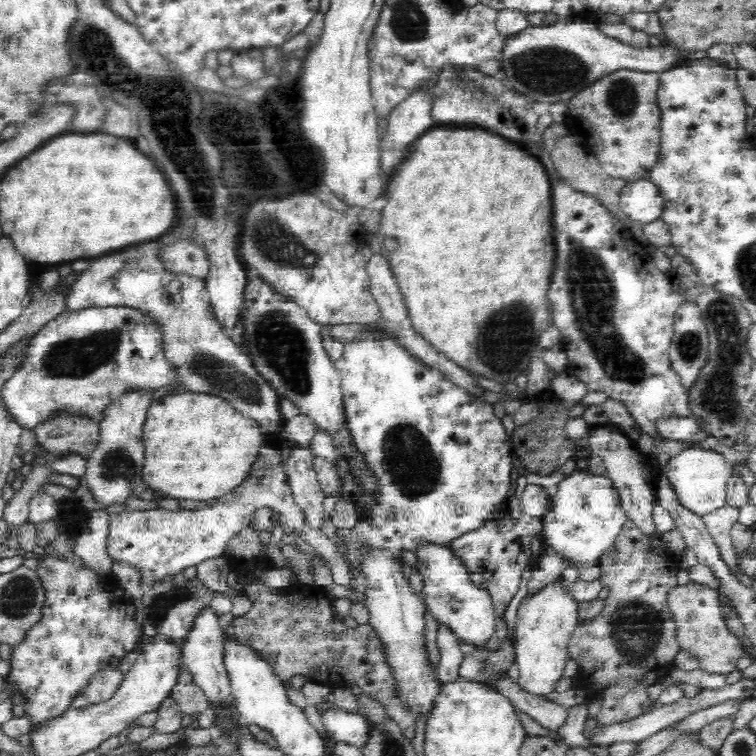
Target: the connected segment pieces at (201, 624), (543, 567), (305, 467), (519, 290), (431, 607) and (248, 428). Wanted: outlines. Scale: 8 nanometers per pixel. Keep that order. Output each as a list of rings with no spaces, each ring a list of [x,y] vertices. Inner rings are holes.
[[[208,604],[204,605],[192,619],[188,634],[183,644],[183,667],[191,673],[195,684],[204,689],[210,703],[216,700],[229,700],[235,704],[231,694],[231,687],[227,669],[225,668],[227,638],[224,629],[218,622],[218,613]]]
[[[549,552],[541,558],[538,568],[534,568],[532,576],[527,582],[528,592],[523,600],[530,600],[534,594],[544,592],[546,586],[550,586],[562,577],[566,581],[574,581],[578,579],[578,573],[565,566],[558,555]]]
[[[292,445],[285,469],[294,500],[304,509],[308,524],[322,526],[325,494],[314,469],[311,450]]]
[[[436,127],[413,142],[410,153],[389,176],[388,203],[382,210],[382,221],[378,226],[377,236],[383,244],[380,253],[387,257],[394,280],[397,282],[405,314],[413,331],[425,340],[440,354],[460,365],[476,378],[496,382],[510,382],[518,376],[527,374],[530,357],[537,352],[540,333],[552,323],[546,292],[548,280],[552,276],[552,260],[554,260],[554,244],[550,236],[550,202],[551,178],[543,164],[522,144],[490,134],[479,128]]]
[[[420,539],[417,545],[413,546],[413,552],[416,558],[413,570],[421,582],[420,593],[437,628],[448,630],[465,652],[468,649],[483,650],[495,633],[496,626],[495,608],[489,592],[472,583],[463,560],[458,558],[448,545]]]
[[[194,393],[153,399],[141,436],[144,444],[142,482],[151,491],[158,492],[160,497],[177,501],[209,501],[228,494],[242,480],[248,464],[259,452],[266,437],[254,419],[242,416],[228,401],[208,394]]]

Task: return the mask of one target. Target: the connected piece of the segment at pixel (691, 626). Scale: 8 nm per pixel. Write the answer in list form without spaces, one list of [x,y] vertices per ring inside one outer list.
[[[690,581],[684,585],[674,585],[665,596],[667,603],[667,609],[671,612],[673,623],[675,624],[676,645],[678,645],[679,652],[684,653],[690,661],[696,663],[696,669],[706,673],[708,675],[729,675],[735,669],[737,669],[738,661],[745,651],[745,637],[741,636],[739,632],[735,632],[730,623],[728,623],[728,609],[720,597],[720,591],[712,589],[706,585],[702,585],[698,582]]]

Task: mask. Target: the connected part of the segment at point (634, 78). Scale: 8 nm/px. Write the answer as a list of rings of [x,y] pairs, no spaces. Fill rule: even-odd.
[[[620,70],[597,80],[592,86],[577,92],[566,102],[568,107],[567,123],[588,151],[596,158],[604,171],[614,179],[632,182],[638,178],[649,178],[652,168],[659,160],[660,113],[656,104],[659,75]]]

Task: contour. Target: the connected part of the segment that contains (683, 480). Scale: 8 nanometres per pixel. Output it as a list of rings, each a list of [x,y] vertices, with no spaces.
[[[689,447],[673,456],[668,464],[664,464],[663,475],[672,487],[676,502],[688,512],[696,516],[704,516],[726,504],[726,488],[733,470],[726,458],[714,449]]]

